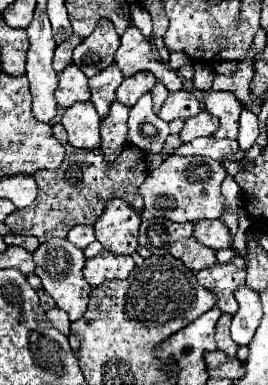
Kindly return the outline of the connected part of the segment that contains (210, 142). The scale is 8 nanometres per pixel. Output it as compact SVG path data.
M213 136L207 138L195 138L189 144L183 144L179 150L175 150L175 154L181 156L205 156L205 158L213 158L213 160L223 160L229 158L237 152L237 140L219 140Z

